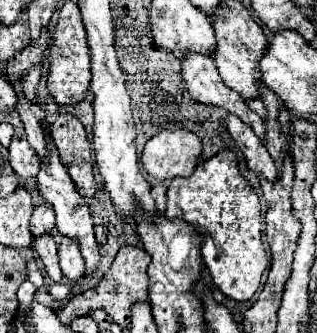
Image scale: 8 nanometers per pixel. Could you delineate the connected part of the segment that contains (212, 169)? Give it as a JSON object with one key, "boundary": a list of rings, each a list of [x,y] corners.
{"boundary":[[[230,149],[218,151],[214,157],[206,159],[204,163],[198,163],[194,173],[190,177],[174,177],[168,187],[168,203],[166,203],[166,217],[168,219],[184,219],[196,231],[202,235],[202,259],[206,267],[210,269],[214,285],[230,299],[236,301],[248,301],[262,283],[262,273],[268,267],[268,257],[260,239],[260,199],[256,195],[256,189],[248,185],[248,181],[240,175],[238,169],[238,157]]]}

